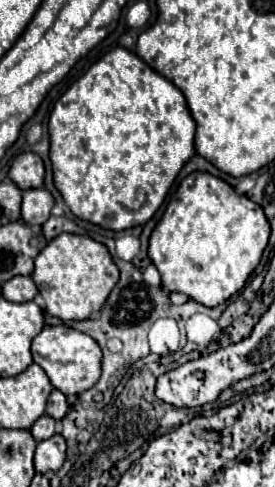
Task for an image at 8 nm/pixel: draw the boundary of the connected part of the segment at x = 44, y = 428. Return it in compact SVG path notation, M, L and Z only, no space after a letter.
M43 415L39 417L33 425L31 425L31 435L35 441L43 441L43 439L49 439L55 435L55 421L49 417L49 415Z

